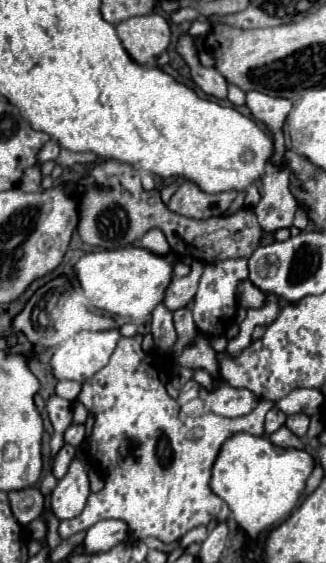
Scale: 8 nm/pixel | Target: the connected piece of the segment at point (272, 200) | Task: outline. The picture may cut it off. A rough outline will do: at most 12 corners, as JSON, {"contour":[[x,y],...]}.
{"contour":[[268,171],[254,213],[266,233],[290,229],[288,171]]}

